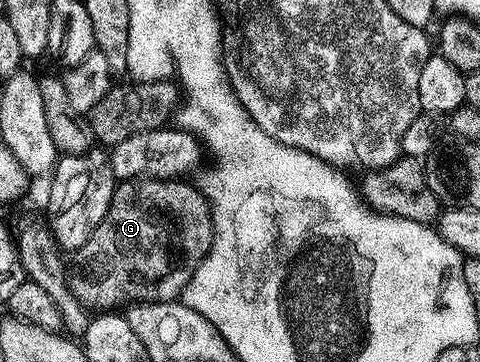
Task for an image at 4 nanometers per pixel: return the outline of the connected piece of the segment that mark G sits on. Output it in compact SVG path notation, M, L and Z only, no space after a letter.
M130 179L115 184L108 212L86 245L71 256L70 284L74 297L85 308L120 309L123 303L167 305L181 298L194 269L208 256L212 247L212 212L210 204L188 181L167 179Z

